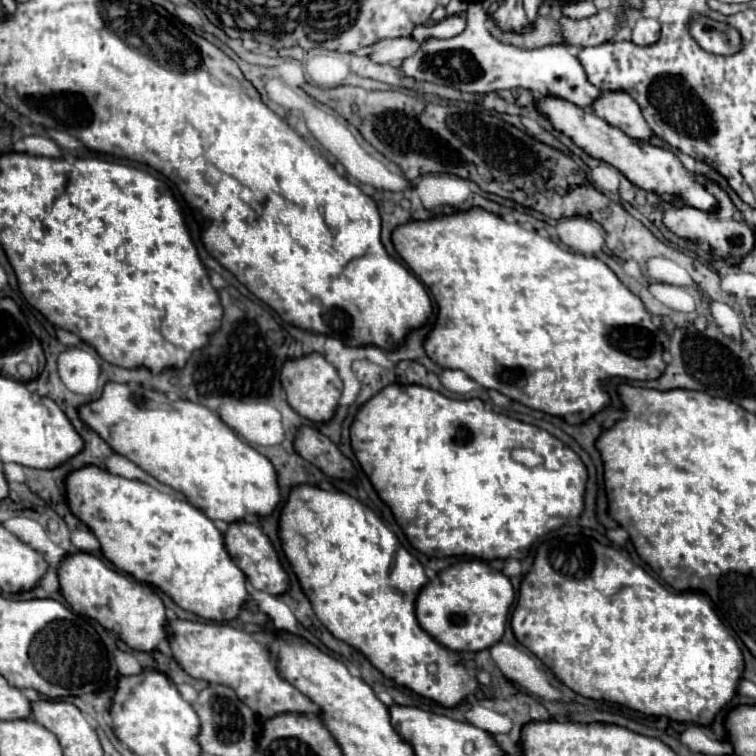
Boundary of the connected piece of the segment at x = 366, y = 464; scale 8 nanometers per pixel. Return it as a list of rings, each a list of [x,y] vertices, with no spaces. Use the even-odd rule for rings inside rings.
[[[389,385],[383,391],[379,391],[375,397],[371,397],[359,409],[359,413],[357,413],[357,417],[351,425],[351,447],[353,447],[353,453],[355,453],[357,461],[361,463],[363,471],[371,479],[375,491],[379,493],[379,497],[391,507],[391,511],[393,511],[397,523],[403,527],[409,543],[415,549],[419,549],[421,553],[429,555],[429,557],[475,557],[475,559],[481,559],[481,561],[525,559],[539,537],[559,529],[561,525],[567,525],[571,519],[579,519],[585,511],[585,487],[587,487],[589,475],[587,475],[587,467],[577,457],[577,453],[573,449],[569,449],[565,443],[561,443],[557,437],[553,437],[551,433],[547,433],[547,431],[543,431],[535,425],[521,423],[521,421],[517,421],[517,419],[513,419],[505,413],[491,411],[479,399],[457,401],[457,399],[449,399],[449,397],[441,395],[439,391],[419,387],[419,385]],[[517,447],[529,447],[535,453],[539,453],[545,459],[543,465],[537,465],[537,467],[529,469],[529,467],[513,461],[511,451],[517,449]]]

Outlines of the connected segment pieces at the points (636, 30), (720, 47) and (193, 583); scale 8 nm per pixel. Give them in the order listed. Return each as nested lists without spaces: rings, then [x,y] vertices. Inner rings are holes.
[[[639,19],[631,29],[631,41],[635,45],[643,45],[643,47],[653,45],[659,39],[659,31],[661,31],[659,21],[655,21],[655,19]]]
[[[697,17],[695,21],[691,21],[691,35],[709,53],[733,55],[739,51],[741,37],[733,27],[729,27],[725,23]]]
[[[89,465],[79,471],[73,471],[67,477],[67,501],[71,511],[87,527],[91,527],[91,531],[101,543],[103,555],[115,567],[133,575],[141,583],[155,585],[157,589],[167,593],[181,609],[191,611],[207,621],[223,623],[233,621],[249,603],[247,577],[227,553],[223,533],[201,509],[197,509],[183,497],[177,499],[173,491],[163,491],[141,481],[129,481],[101,467]]]

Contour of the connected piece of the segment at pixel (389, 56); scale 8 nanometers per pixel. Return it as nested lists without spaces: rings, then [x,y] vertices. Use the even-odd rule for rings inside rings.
[[[399,37],[399,39],[385,39],[373,45],[373,53],[369,55],[377,63],[399,63],[405,57],[411,57],[421,49],[423,41],[415,41],[413,37]]]

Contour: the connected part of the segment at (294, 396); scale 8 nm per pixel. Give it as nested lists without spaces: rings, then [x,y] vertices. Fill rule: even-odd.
[[[311,353],[307,357],[287,361],[281,371],[281,383],[287,393],[287,403],[305,419],[313,423],[329,423],[335,417],[341,393],[343,393],[343,381],[333,365],[325,361],[323,355]]]

